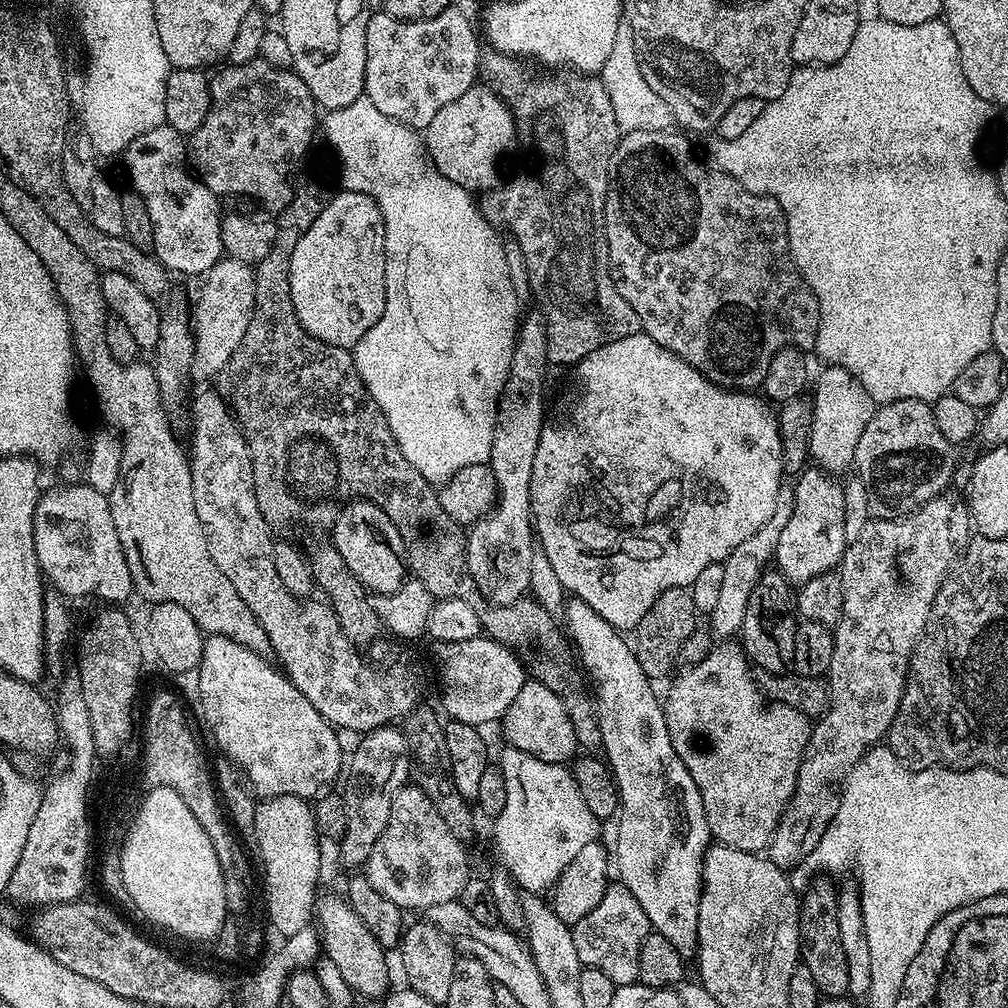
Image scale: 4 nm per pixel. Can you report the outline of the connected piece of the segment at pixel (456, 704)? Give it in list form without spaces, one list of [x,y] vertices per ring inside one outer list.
[[[487,636],[463,639],[462,642],[438,642],[435,647],[445,715],[476,727],[499,721],[526,679],[525,665],[523,668],[516,658],[517,653]]]

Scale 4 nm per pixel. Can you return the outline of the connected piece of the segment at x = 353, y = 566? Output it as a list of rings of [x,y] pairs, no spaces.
[[[353,499],[345,503],[336,513],[336,519],[330,525],[330,543],[342,554],[342,562],[350,566],[350,574],[362,582],[369,593],[388,595],[406,579],[404,573],[404,548],[406,541],[402,534],[390,522],[390,518],[377,504],[369,500]]]

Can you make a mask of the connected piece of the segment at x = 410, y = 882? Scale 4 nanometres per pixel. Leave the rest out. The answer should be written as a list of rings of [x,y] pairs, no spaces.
[[[409,782],[396,792],[390,806],[390,822],[386,822],[382,838],[374,842],[374,850],[368,855],[366,875],[374,890],[386,894],[398,907],[427,910],[438,906],[438,902],[450,902],[459,897],[470,878],[464,848],[462,841],[450,834],[438,810],[434,810],[434,802]]]

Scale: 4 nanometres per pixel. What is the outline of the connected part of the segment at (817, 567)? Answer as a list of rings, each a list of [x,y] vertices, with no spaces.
[[[808,466],[799,473],[797,484],[794,484],[794,514],[790,514],[790,522],[786,522],[782,534],[778,537],[778,546],[774,557],[775,567],[780,567],[780,572],[793,586],[810,582],[823,572],[831,572],[839,565],[844,556],[844,550],[849,543],[844,529],[846,518],[846,502],[844,501],[844,484],[839,479],[833,478],[825,472],[823,467]]]

